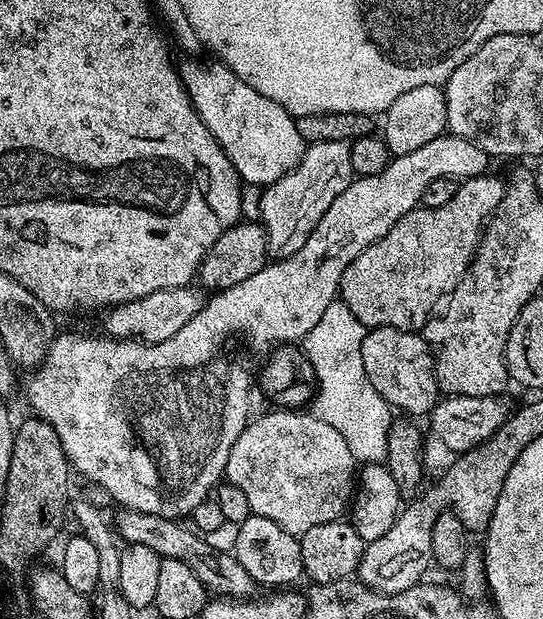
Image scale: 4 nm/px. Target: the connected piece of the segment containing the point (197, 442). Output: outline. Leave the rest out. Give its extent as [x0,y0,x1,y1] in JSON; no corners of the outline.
[26,133,492,520]

